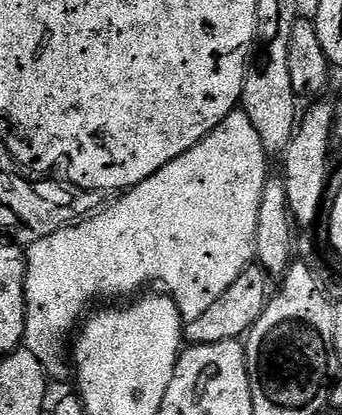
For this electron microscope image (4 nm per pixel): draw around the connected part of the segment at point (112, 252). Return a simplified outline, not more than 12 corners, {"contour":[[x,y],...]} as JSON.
{"contour":[[243,109],[27,245],[53,381],[95,300],[202,318],[256,259],[270,154]]}

